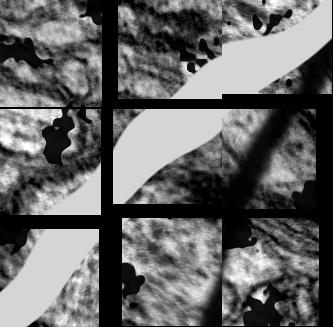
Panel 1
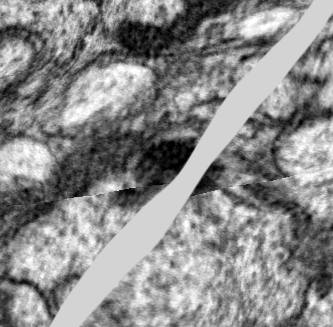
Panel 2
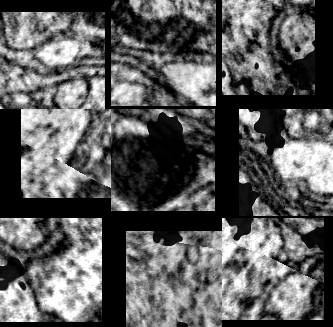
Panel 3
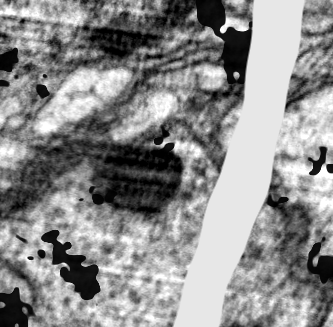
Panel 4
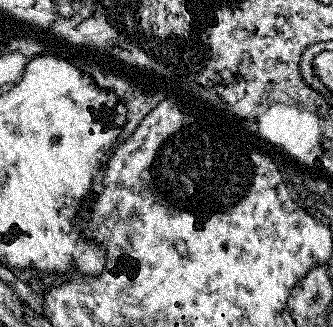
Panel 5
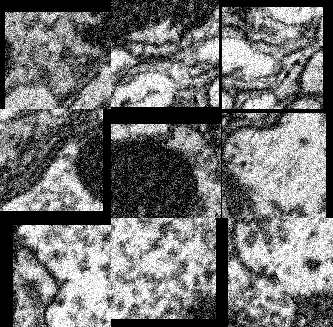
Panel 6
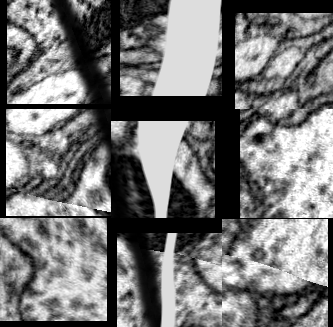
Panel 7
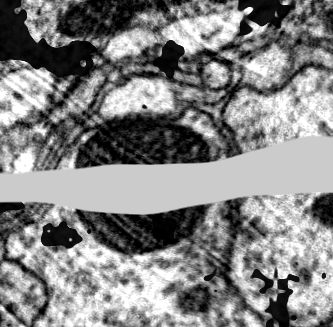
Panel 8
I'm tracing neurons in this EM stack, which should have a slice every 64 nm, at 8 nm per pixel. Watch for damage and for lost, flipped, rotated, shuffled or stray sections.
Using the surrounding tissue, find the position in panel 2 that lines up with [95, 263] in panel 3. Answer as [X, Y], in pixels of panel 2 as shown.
[254, 276]

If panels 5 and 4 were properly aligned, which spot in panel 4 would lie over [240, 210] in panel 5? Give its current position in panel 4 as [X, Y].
[94, 212]

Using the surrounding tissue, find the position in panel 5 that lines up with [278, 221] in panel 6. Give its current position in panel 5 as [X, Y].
[76, 203]

